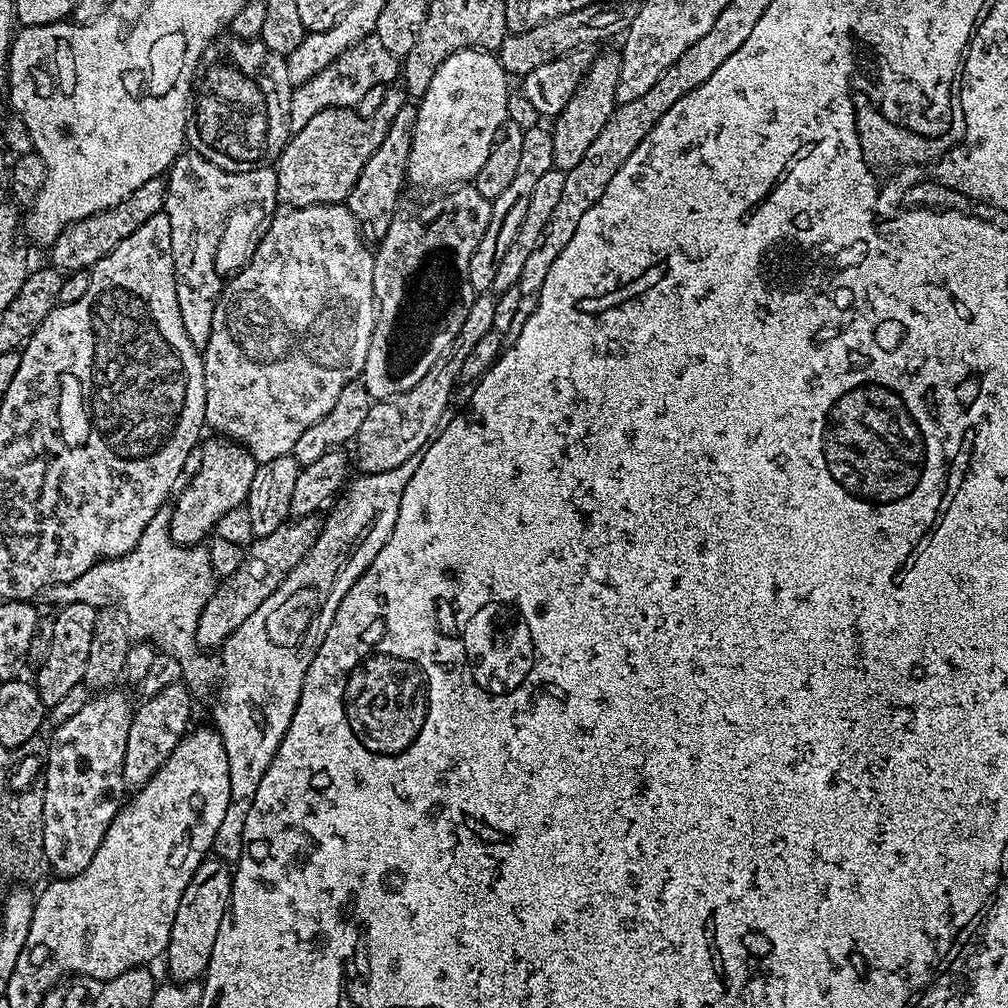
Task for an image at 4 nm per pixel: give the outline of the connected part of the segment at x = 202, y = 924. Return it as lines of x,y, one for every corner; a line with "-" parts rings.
206,858
198,870
194,870
194,878
190,878
182,902
178,902
178,914
174,914
174,926
170,926
168,949
164,955
169,977
175,983
195,983
207,972
210,954
214,954
214,941
218,939
218,930
222,930
222,918
228,911
228,900
232,896
232,873
229,861
219,858

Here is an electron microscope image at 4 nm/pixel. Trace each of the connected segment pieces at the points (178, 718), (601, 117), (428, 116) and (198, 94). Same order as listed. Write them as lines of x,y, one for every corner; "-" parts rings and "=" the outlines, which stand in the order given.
183,683
166,686
166,690
147,697
143,701
145,704
133,711
124,759
124,783
129,789
139,790
146,782
150,782
162,762
170,758
174,746
178,746
178,742
189,731
193,723
192,696
184,687
=
604,52
597,55
592,63
588,65
588,71
584,73
584,78
579,86
574,90
570,102
554,118
556,125
551,125
550,131
554,142
553,165
562,172
574,170
578,162
582,162
586,150
602,134
602,126
610,118
610,114
616,109
616,87
620,81
620,53
=
467,48
466,50
458,50
454,54
450,54
450,58
446,58
446,62
442,62
442,66
438,66
438,70
434,70
434,78
430,78
430,86
426,86
426,94
419,97
418,107
416,110
416,121
414,122
414,138
410,146
410,158
408,159
408,175
407,183
417,184
420,188
440,188
436,190
448,190
453,186
463,185
465,182
475,181
478,170
482,170
482,165
486,163
490,150
496,144
496,138
500,135
506,121
508,120
508,94
510,91
510,77
504,68
500,65
499,55
485,52
483,48
=
224,34
215,41
214,52
215,48
216,61
208,69
203,69
194,92
194,111
186,133
187,147
214,162
214,166
231,172
249,172
275,165
290,135
288,115
294,86
290,82
287,59
274,54
274,50
267,48
259,38
239,40
236,36

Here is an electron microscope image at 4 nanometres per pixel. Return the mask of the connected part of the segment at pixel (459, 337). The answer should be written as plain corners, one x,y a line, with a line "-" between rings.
477,295
476,301
470,306
470,314
466,314
466,322
462,322
462,330
454,334
454,342
450,342
450,346
442,350
438,362
430,366
426,378
422,378
418,386
402,394
373,403
370,414
366,414
366,422
362,422
362,430
358,430
354,441
361,473
394,470
394,466
402,466
407,460
421,455
425,445
437,435
438,418
442,418
442,414
449,411
448,399
452,396
452,387
460,380
460,371
466,357
470,355
470,350
474,350
474,345
485,334
493,331
495,309
495,295

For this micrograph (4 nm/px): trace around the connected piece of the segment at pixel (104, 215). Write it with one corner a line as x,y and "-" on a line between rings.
156,176
150,182
142,182
142,186
138,186
138,190
130,194
130,198
118,202
118,206
74,222
66,230
62,230
62,234
58,234
58,238
51,244
51,267
58,268
65,274
91,270
99,260
106,258
106,254
110,254
110,250
114,250
114,246
118,246
118,242
130,238
130,234
134,234
134,230
138,230
138,226
142,226
146,218
154,218
154,214
163,212
167,193
165,177

